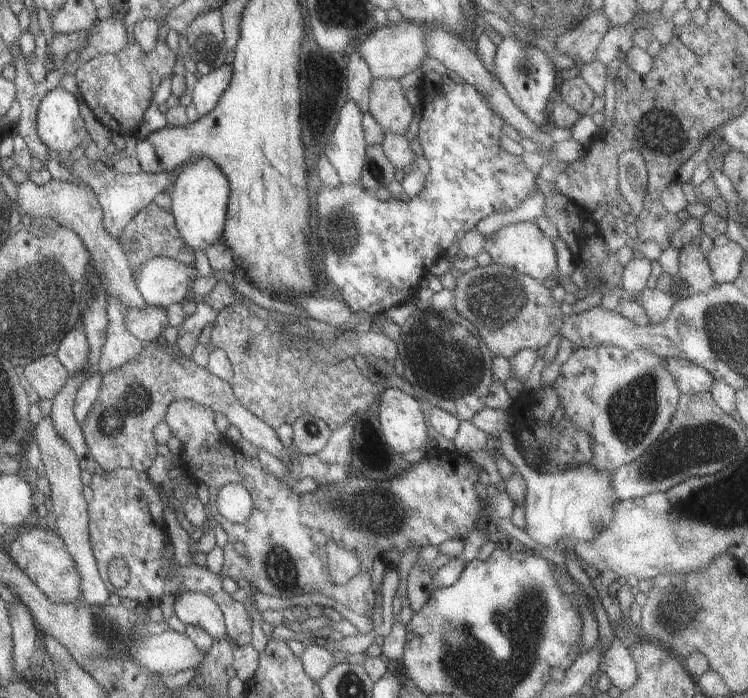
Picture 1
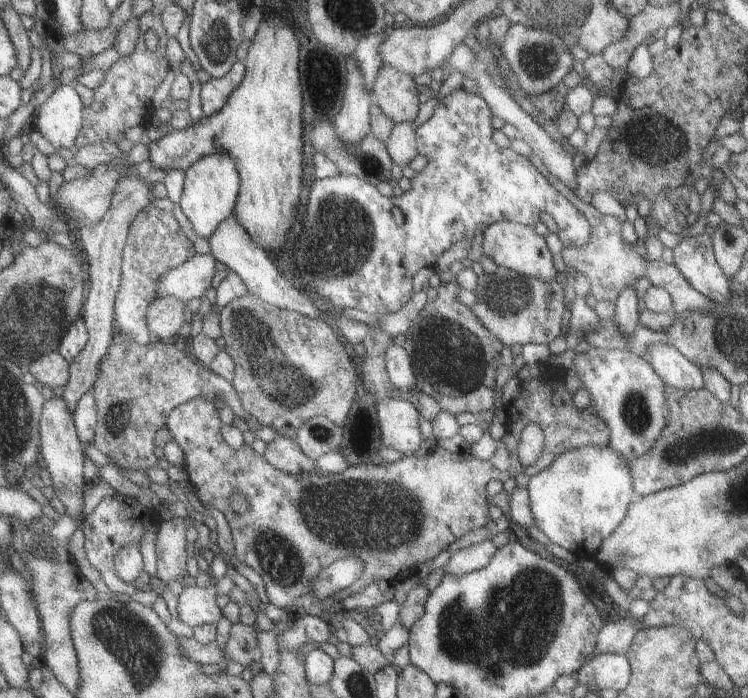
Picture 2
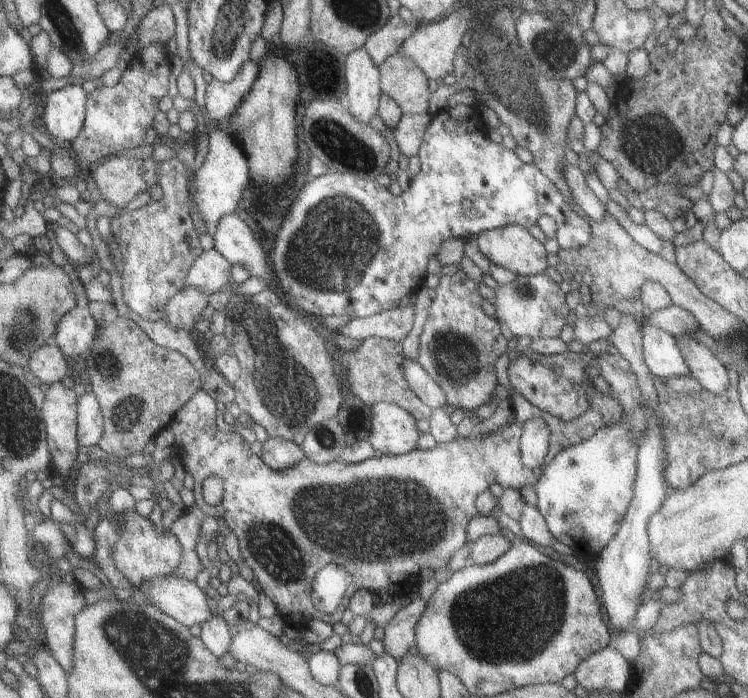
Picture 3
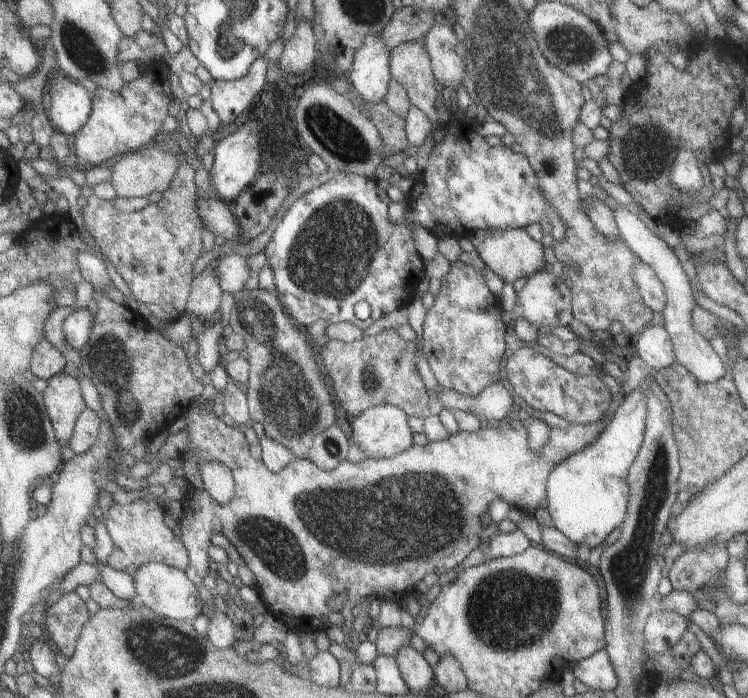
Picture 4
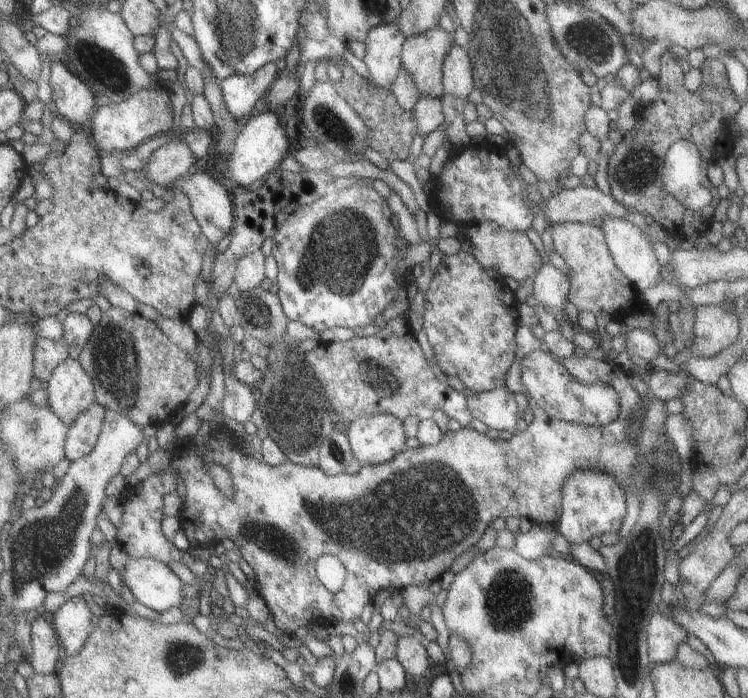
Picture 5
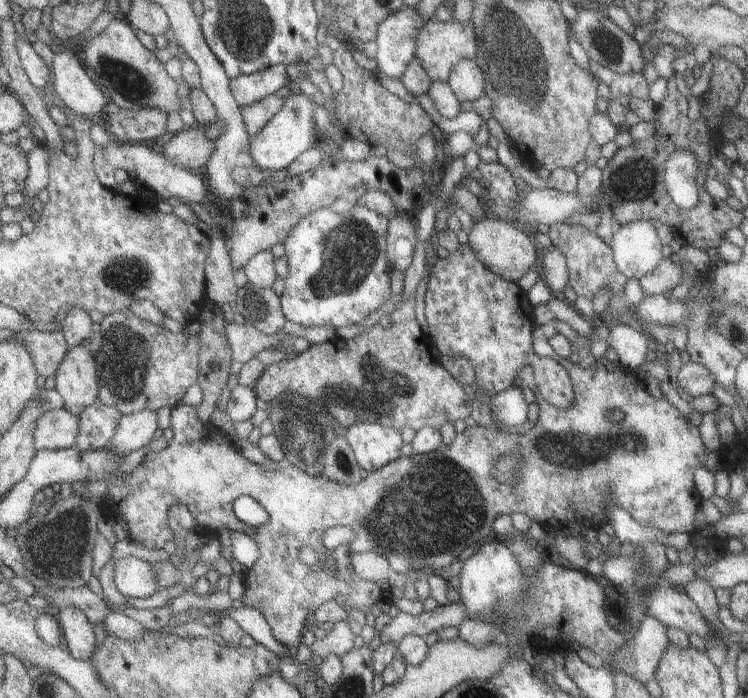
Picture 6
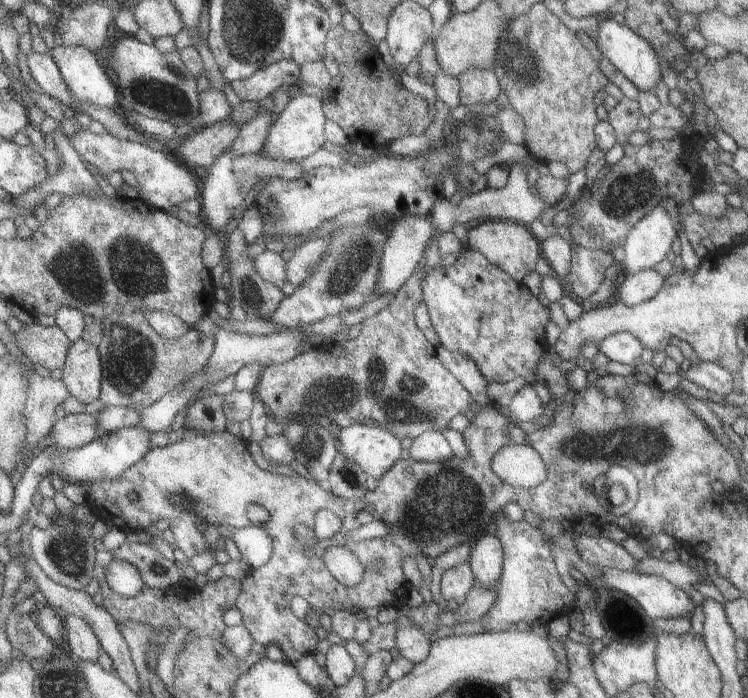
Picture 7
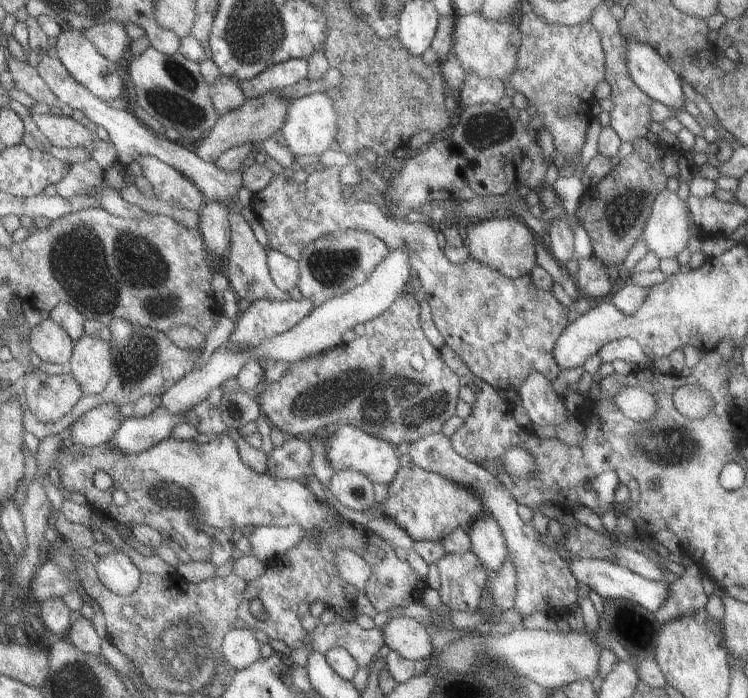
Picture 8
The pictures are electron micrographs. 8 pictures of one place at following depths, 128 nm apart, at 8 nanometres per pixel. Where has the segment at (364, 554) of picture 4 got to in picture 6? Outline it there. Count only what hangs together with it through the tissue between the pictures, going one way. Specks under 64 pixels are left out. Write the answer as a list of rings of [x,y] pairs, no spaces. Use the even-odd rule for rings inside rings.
[[[538,324],[532,328],[531,340],[535,354],[552,358],[560,362],[566,371],[570,370],[575,400],[574,405],[567,410],[557,410],[544,400],[536,400],[540,407],[540,416],[528,432],[507,430],[503,433],[495,422],[488,427],[477,424],[466,428],[464,432],[458,432],[448,446],[442,444],[436,451],[413,454],[410,458],[401,455],[393,462],[368,473],[364,480],[346,485],[322,475],[307,474],[287,462],[271,470],[248,462],[234,450],[234,444],[229,438],[218,442],[220,434],[212,430],[211,424],[202,423],[198,408],[180,404],[171,414],[171,427],[175,437],[170,446],[161,452],[148,452],[143,464],[134,472],[110,484],[104,503],[105,516],[122,516],[133,531],[136,542],[148,549],[164,548],[166,542],[174,542],[174,530],[168,526],[168,513],[176,512],[174,508],[180,502],[189,506],[196,525],[205,532],[218,532],[220,528],[227,528],[231,532],[252,536],[252,540],[258,542],[256,546],[260,548],[260,556],[258,562],[244,576],[247,591],[241,602],[246,607],[258,610],[270,625],[272,636],[278,643],[286,646],[308,641],[309,617],[326,602],[335,601],[344,611],[363,616],[370,612],[375,603],[384,600],[376,581],[368,581],[356,575],[351,566],[352,555],[368,551],[385,556],[390,570],[398,574],[407,575],[410,570],[428,568],[433,574],[446,575],[448,566],[457,560],[465,548],[478,547],[492,537],[491,527],[500,514],[524,514],[547,530],[562,530],[569,521],[585,516],[597,528],[605,522],[606,500],[602,496],[610,496],[614,501],[620,500],[632,519],[641,526],[656,528],[666,535],[688,533],[697,538],[699,534],[694,530],[694,515],[703,499],[695,488],[693,473],[698,467],[705,467],[712,473],[729,470],[717,450],[712,448],[709,452],[704,452],[698,427],[691,426],[687,418],[664,397],[656,400],[650,396],[646,383],[634,370],[621,366],[616,370],[594,368],[590,361],[584,365],[572,364],[569,359],[562,359],[554,353]],[[615,409],[624,414],[618,423],[607,420],[607,411]],[[510,454],[519,455],[515,478],[510,483],[501,482],[493,476],[493,469],[500,458]],[[242,495],[254,498],[266,510],[267,522],[262,526],[244,524],[234,515],[232,504]],[[338,526],[354,528],[356,540],[340,544],[328,552],[322,537],[326,530]],[[304,546],[310,546],[315,551],[319,558],[318,564],[308,566],[300,560],[300,550]],[[328,555],[335,561],[336,570],[324,570],[320,566]]]

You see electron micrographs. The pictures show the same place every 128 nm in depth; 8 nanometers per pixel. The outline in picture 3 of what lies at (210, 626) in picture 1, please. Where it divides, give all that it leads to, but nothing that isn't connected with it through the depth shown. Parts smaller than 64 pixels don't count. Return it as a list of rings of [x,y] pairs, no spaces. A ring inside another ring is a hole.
[[[172,574],[150,581],[142,586],[138,586],[138,588],[140,588],[144,594],[148,594],[153,604],[156,604],[164,613],[176,618],[181,624],[190,628],[196,624],[206,623],[208,620],[211,620],[215,614],[212,613],[212,606],[210,606],[211,598],[208,590],[202,590],[196,581],[174,577]]]

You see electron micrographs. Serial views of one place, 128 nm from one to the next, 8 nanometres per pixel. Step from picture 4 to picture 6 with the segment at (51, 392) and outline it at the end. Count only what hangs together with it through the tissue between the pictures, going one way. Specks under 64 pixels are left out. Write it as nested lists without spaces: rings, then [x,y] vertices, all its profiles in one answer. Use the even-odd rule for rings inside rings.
[[[88,346],[72,348],[69,356],[66,358],[65,364],[62,364],[62,367],[55,376],[55,389],[65,401],[64,408],[71,414],[82,415],[87,407],[99,401],[99,396],[101,395],[101,382],[97,373],[98,364],[93,358],[93,354],[89,352]]]

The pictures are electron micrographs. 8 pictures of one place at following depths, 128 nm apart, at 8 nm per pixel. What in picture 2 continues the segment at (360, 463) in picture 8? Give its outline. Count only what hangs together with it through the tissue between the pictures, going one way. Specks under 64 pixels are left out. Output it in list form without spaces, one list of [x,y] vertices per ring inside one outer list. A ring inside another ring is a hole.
[[[385,397],[378,399],[375,406],[384,446],[404,455],[420,449],[423,439],[416,405],[407,399]]]

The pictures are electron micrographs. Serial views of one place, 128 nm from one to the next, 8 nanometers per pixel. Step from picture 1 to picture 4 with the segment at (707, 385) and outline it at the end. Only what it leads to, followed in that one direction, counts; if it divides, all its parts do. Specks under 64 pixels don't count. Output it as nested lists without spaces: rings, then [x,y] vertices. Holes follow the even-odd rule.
[[[649,324],[632,341],[637,356],[654,372],[676,364],[673,345],[665,327]]]

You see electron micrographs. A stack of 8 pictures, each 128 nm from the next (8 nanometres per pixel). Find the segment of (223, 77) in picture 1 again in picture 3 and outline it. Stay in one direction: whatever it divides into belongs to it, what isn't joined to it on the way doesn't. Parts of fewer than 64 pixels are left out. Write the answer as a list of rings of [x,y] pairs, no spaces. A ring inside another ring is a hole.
[[[247,61],[245,65],[229,82],[216,81],[209,84],[206,96],[206,112],[210,119],[222,122],[233,114],[249,95],[250,88],[257,80],[260,68],[256,62]]]

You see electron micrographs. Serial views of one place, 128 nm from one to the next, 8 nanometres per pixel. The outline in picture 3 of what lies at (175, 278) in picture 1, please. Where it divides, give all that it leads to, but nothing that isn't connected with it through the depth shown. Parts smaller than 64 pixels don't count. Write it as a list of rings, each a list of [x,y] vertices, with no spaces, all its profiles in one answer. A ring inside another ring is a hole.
[[[213,249],[205,251],[195,262],[190,273],[187,275],[185,286],[187,289],[214,295],[231,280],[228,270],[232,265]]]

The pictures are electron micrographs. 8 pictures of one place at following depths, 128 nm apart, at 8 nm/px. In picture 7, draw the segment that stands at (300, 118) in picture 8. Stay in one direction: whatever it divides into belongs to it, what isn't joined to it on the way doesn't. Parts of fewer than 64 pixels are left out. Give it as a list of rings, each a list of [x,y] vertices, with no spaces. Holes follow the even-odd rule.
[[[294,90],[284,110],[269,128],[268,136],[266,135],[264,146],[260,151],[264,152],[269,159],[300,161],[322,149],[326,142],[324,126],[327,119],[322,110],[322,103],[323,100],[319,96],[305,95]]]

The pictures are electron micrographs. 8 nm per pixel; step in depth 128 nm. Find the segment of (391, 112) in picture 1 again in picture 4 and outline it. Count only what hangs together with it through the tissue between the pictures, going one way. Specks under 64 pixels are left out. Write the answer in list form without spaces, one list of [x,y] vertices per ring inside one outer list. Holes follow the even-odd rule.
[[[423,38],[400,44],[390,52],[389,74],[407,95],[411,106],[421,109],[426,117],[437,125],[436,92],[440,89],[438,82],[434,79],[430,60],[423,48]]]

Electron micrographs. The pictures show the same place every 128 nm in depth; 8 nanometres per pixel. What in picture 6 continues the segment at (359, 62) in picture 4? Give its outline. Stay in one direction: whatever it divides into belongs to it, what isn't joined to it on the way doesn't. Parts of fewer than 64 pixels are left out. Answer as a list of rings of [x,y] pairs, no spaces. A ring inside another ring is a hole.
[[[409,7],[388,16],[376,32],[378,76],[398,79],[415,58],[415,39],[424,22]]]

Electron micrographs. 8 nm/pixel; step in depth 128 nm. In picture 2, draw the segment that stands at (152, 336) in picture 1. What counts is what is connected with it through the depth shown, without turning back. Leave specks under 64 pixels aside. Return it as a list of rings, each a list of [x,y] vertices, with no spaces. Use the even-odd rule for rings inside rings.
[[[173,297],[158,298],[149,309],[147,324],[154,339],[170,342],[184,326],[186,302]]]

